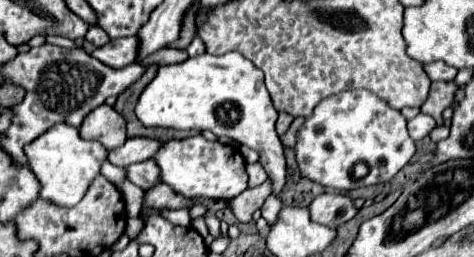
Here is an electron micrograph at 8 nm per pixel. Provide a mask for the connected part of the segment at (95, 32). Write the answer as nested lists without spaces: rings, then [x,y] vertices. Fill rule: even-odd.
[[[91,27],[91,29],[87,31],[85,39],[87,39],[87,41],[91,41],[95,47],[101,47],[101,45],[105,45],[105,43],[109,43],[109,41],[111,41],[111,39],[109,39],[109,35],[107,35],[101,27]]]

